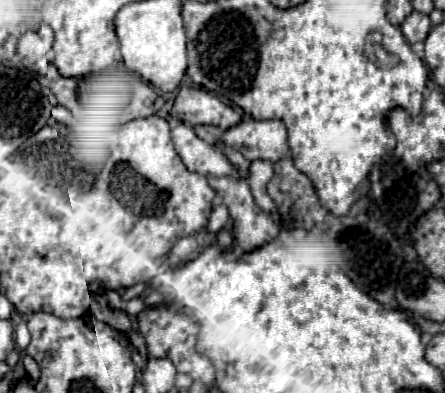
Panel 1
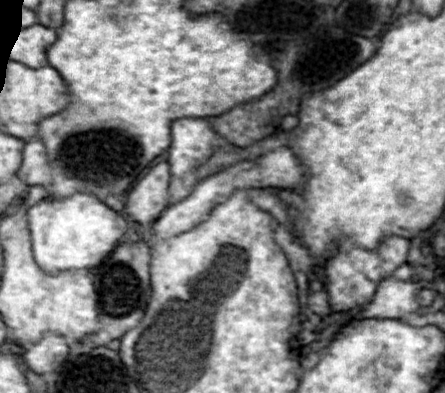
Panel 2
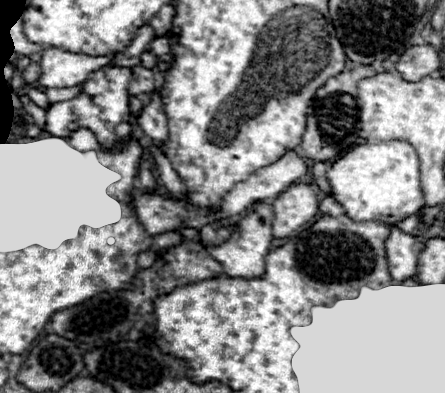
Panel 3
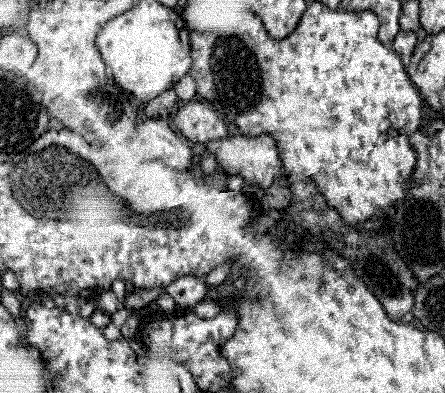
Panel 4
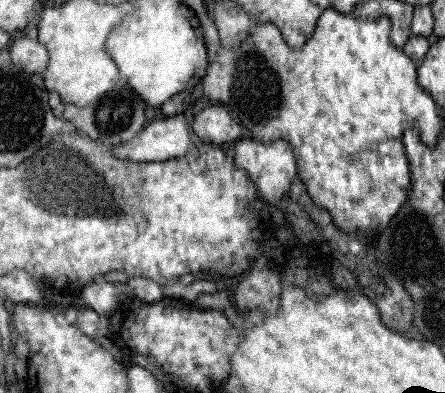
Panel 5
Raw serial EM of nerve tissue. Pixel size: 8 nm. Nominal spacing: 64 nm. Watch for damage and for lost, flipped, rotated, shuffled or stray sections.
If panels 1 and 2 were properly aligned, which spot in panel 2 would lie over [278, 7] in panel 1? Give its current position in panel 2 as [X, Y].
[61, 105]

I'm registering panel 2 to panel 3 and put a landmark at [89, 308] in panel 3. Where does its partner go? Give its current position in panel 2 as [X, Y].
[339, 68]

